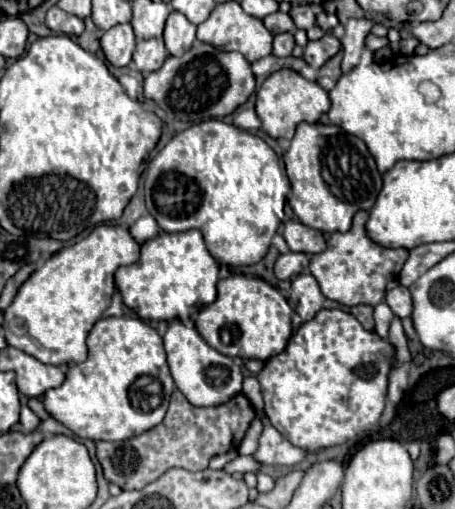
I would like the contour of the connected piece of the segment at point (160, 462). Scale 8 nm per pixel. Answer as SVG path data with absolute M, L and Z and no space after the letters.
M175 390L161 424L129 440L97 442L97 460L109 482L115 482L123 490L139 490L157 480L169 468L199 472L209 466L209 460L213 456L237 450L253 418L255 408L245 394L235 394L231 400L219 406L197 408L189 404L179 390Z

